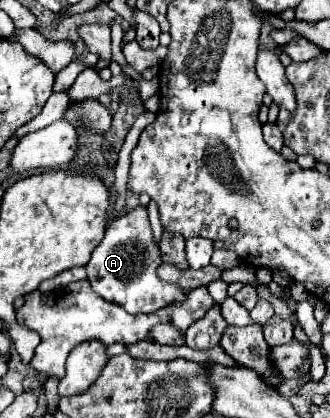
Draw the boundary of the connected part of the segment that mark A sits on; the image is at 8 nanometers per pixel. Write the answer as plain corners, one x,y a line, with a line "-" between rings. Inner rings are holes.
136,207
134,211
116,217
108,225
102,243
94,249
92,259
86,265
86,271
92,289
106,301
122,305
128,313
152,313
172,301
182,301
186,297
178,285
158,279
156,267
160,263
160,249
152,241
148,213
144,207

